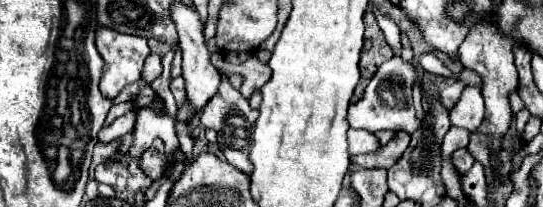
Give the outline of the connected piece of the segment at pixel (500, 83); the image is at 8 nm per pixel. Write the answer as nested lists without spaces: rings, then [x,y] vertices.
[[[473,24],[473,32],[469,32],[469,36],[465,36],[463,44],[461,44],[461,64],[465,68],[475,70],[481,80],[483,80],[483,100],[485,100],[485,118],[481,122],[481,126],[477,128],[479,134],[485,134],[489,138],[489,154],[495,156],[501,150],[501,140],[503,136],[509,132],[511,126],[511,106],[509,106],[509,94],[511,90],[517,88],[519,78],[517,78],[517,70],[513,64],[513,40],[509,40],[509,36],[501,36],[501,32],[497,32],[497,28],[493,28],[493,24]]]

